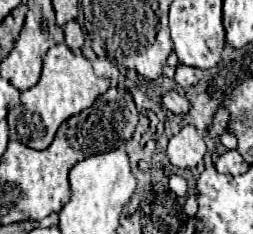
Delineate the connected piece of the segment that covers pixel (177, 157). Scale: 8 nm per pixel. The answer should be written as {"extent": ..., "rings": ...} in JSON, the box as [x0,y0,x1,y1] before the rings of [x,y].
{"extent":[166,125,206,169],"rings":[[[186,125],[170,139],[166,153],[174,167],[194,169],[198,167],[198,163],[202,163],[206,155],[206,143],[202,135],[196,131],[196,127]]]}

